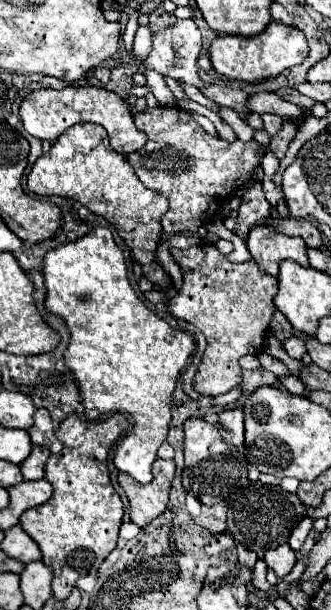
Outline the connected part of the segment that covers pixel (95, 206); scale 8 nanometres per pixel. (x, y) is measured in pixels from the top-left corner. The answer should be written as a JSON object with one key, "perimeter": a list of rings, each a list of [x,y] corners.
{"perimeter":[[[82,123],[66,129],[64,135],[54,141],[50,151],[36,159],[26,183],[36,195],[76,199],[92,213],[102,215],[118,229],[118,235],[132,251],[132,257],[142,265],[142,275],[162,289],[170,285],[168,273],[154,259],[162,231],[160,217],[168,211],[168,199],[144,187],[126,157],[110,149],[106,129],[94,123]]]}

